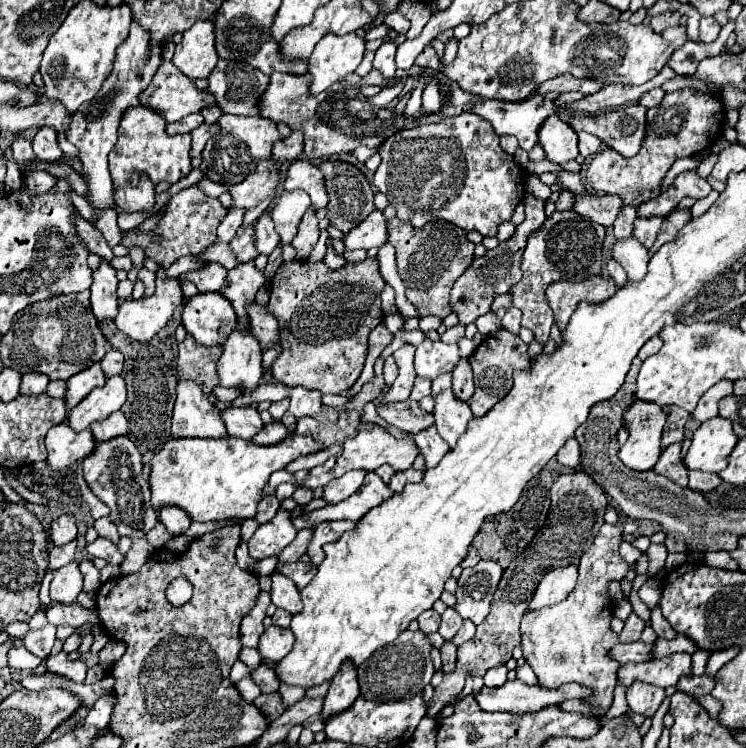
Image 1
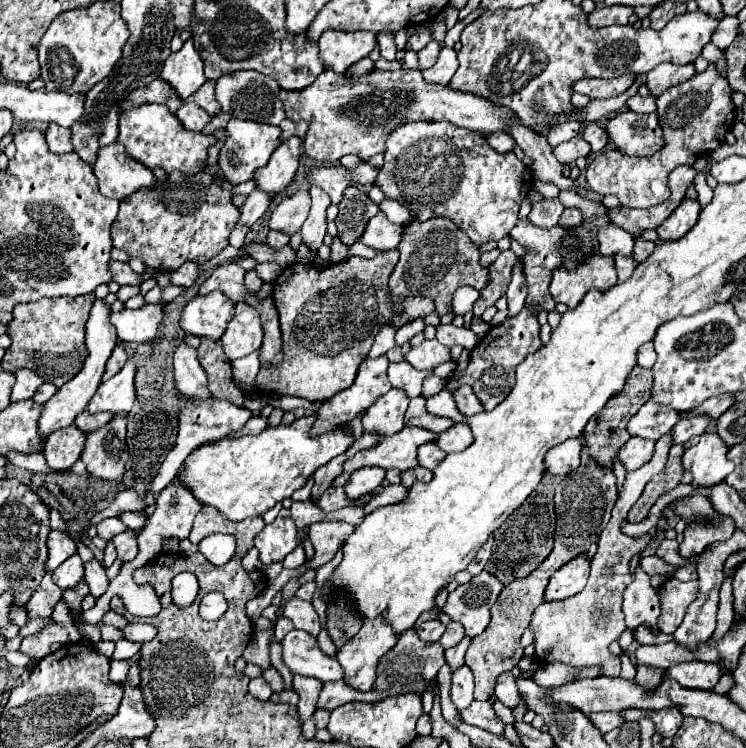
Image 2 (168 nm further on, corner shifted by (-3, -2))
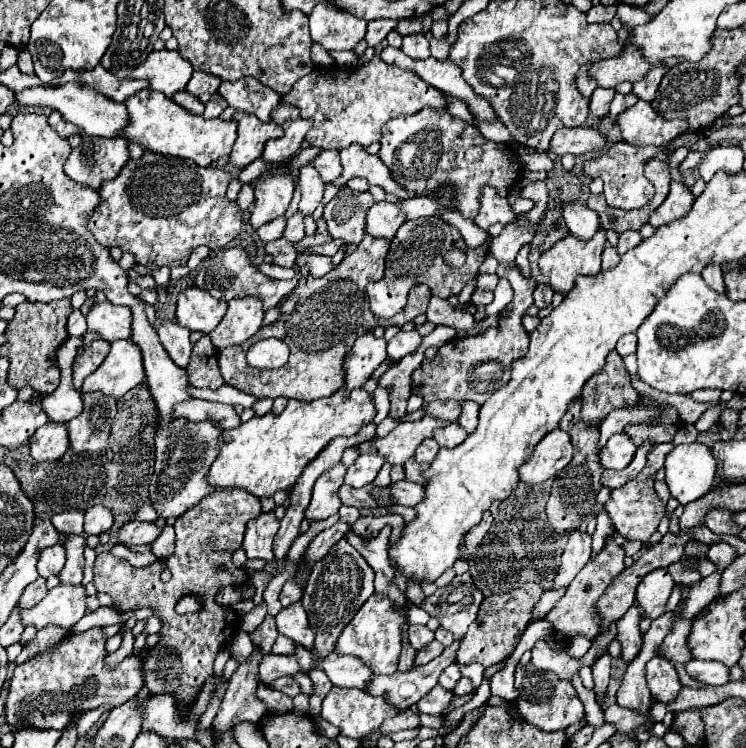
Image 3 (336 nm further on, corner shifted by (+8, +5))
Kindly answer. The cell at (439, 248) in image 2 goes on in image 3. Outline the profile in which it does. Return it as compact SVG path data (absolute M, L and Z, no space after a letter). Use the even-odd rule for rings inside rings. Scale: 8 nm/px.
M419 217L415 221L405 221L397 235L391 241L391 249L385 261L385 275L381 281L369 283L367 285L367 295L371 303L371 311L379 319L387 319L389 311L397 313L405 307L407 293L411 287L425 283L431 289L431 295L447 299L451 295L459 295L459 291L479 273L479 267L485 259L487 247L477 247L477 249L467 249L459 231L451 227L449 223L441 221L439 217ZM461 249L467 255L467 261L463 267L451 267L443 261L445 253Z

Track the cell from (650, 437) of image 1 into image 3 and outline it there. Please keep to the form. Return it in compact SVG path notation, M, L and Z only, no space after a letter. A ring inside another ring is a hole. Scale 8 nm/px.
M617 433L601 449L601 465L605 469L617 469L617 471L625 469L631 463L631 459L635 455L635 449L637 447L635 447L635 443L629 435Z

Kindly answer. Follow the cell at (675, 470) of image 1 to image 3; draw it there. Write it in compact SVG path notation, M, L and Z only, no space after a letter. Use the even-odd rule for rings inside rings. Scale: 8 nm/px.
M659 443L653 447L653 451L649 453L647 457L647 465L645 469L633 479L633 481L627 481L623 487L615 489L611 493L611 499L605 503L605 509L615 525L615 529L625 535L627 539L637 539L637 541L643 541L647 543L649 537L657 531L657 525L661 521L661 517L665 515L665 507L663 503L659 501L659 497L655 495L655 473L659 469L663 469L663 461L665 461L665 455L673 449L673 443Z

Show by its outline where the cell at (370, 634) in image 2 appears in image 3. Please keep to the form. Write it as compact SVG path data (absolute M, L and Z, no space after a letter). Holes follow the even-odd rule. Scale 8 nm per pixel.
M373 595L365 601L365 605L357 611L351 623L343 629L337 639L335 653L337 655L353 655L361 659L367 667L373 669L375 675L387 675L397 671L397 661L401 653L401 625L403 613L393 609L393 603L383 595Z

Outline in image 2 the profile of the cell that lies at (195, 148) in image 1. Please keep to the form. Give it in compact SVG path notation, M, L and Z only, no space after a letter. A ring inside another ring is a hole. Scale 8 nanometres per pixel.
M218 112L212 120L210 120L210 124L202 130L204 134L212 134L214 130L220 130L220 128L224 128L226 124L228 124L228 120L230 120L230 116L228 116L228 112Z

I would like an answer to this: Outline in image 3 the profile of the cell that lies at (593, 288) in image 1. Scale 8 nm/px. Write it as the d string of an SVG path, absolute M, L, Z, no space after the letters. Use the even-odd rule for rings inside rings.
M599 229L591 241L579 241L573 235L557 241L539 259L541 273L557 293L569 293L579 275L597 275L601 271L601 253L605 249L605 231Z

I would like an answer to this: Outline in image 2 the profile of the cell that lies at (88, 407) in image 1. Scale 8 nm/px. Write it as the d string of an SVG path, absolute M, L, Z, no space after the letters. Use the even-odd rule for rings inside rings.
M128 360L124 368L112 376L108 382L102 382L94 394L94 398L88 402L88 412L112 412L112 414L128 414L134 400L134 376L136 376L136 362Z

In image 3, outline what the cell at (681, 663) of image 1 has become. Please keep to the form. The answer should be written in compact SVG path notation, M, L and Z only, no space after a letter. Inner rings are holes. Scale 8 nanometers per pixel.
M691 659L685 663L685 671L689 673L689 677L707 685L725 685L729 681L729 667L717 661Z

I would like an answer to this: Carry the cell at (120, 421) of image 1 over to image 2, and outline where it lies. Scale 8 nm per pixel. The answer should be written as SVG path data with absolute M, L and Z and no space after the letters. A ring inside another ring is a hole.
M84 410L84 412L80 412L80 416L76 416L76 424L74 426L80 428L82 432L90 432L90 430L96 430L96 428L108 424L110 418L112 418L112 414L108 414L108 412L90 414L88 410Z

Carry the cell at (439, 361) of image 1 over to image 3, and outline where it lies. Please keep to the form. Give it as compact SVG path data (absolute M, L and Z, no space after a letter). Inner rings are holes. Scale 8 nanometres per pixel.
M399 331L389 343L387 343L387 355L391 357L391 359L401 359L401 357L405 357L405 355L409 355L409 353L415 353L417 351L417 347L421 345L421 335L417 333L417 331Z

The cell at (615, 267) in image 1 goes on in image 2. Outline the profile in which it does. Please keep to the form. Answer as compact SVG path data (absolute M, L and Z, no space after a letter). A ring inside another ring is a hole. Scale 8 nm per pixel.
M616 256L616 272L618 272L618 280L620 282L628 280L632 276L634 268L636 268L634 258L630 258L630 256Z

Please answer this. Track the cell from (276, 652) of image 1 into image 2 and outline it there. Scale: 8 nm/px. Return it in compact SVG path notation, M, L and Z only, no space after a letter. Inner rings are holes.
M292 630L286 634L284 642L284 662L286 666L300 676L312 676L320 682L336 682L344 678L344 670L338 660L322 654L314 636L304 630Z

